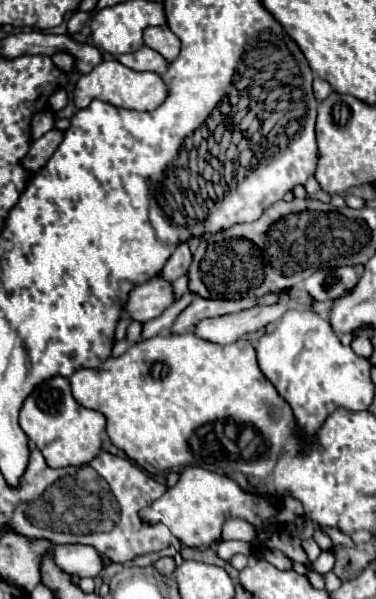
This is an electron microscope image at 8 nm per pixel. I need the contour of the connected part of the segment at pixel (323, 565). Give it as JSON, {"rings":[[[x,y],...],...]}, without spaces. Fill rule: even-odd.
{"rings":[[[335,550],[332,552],[322,551],[315,561],[310,562],[308,568],[322,575],[332,571],[335,563],[334,552]]]}

